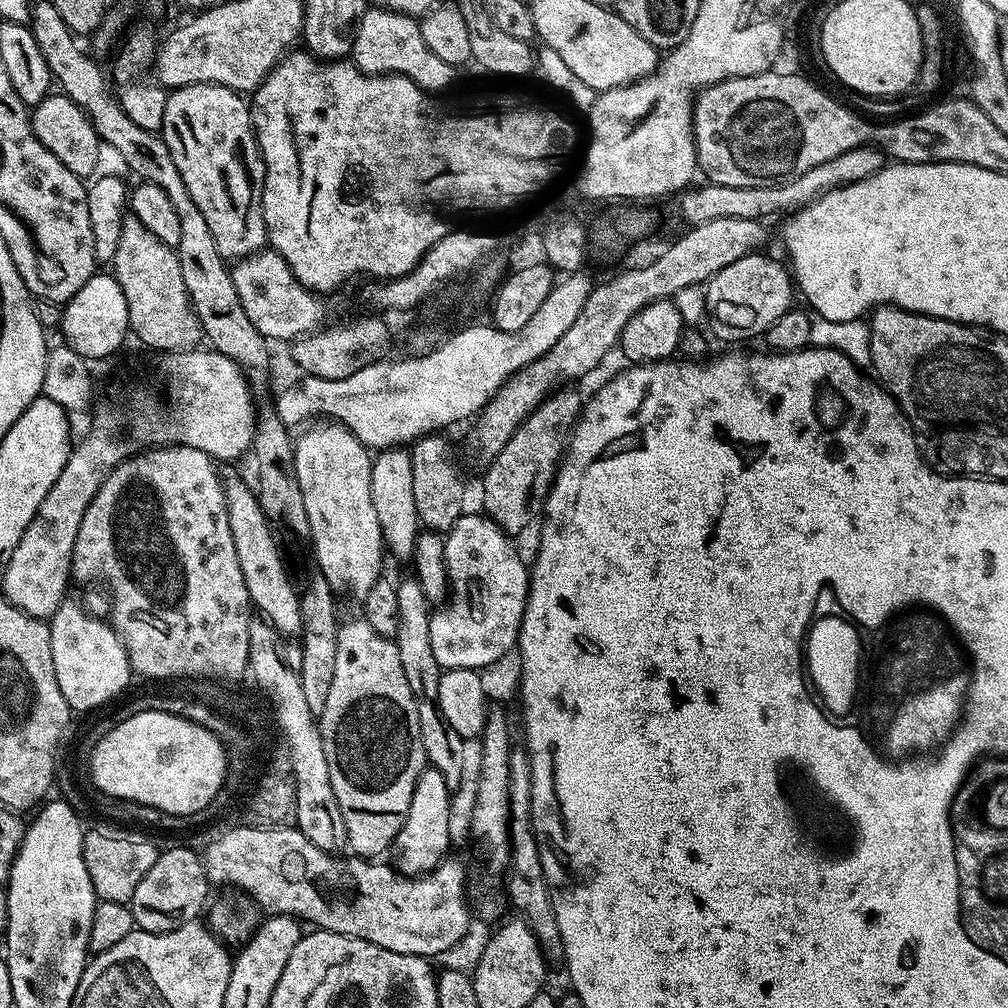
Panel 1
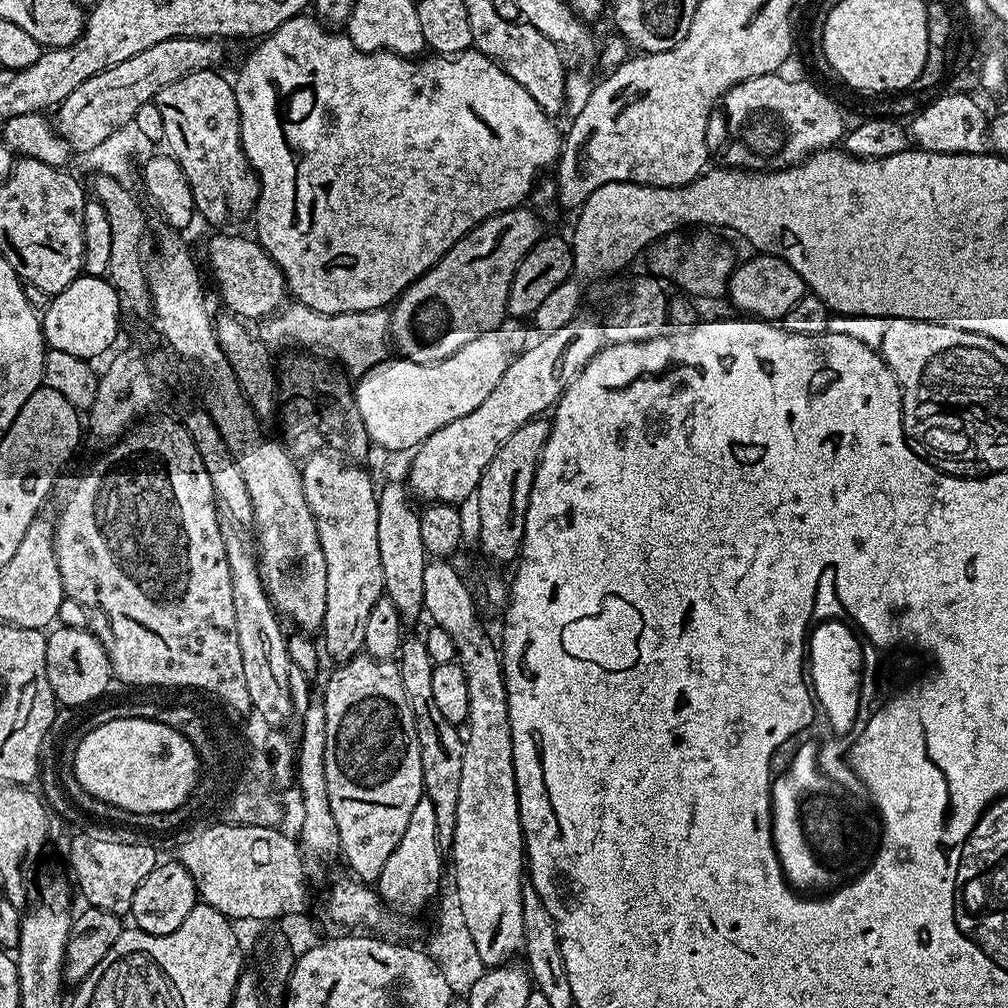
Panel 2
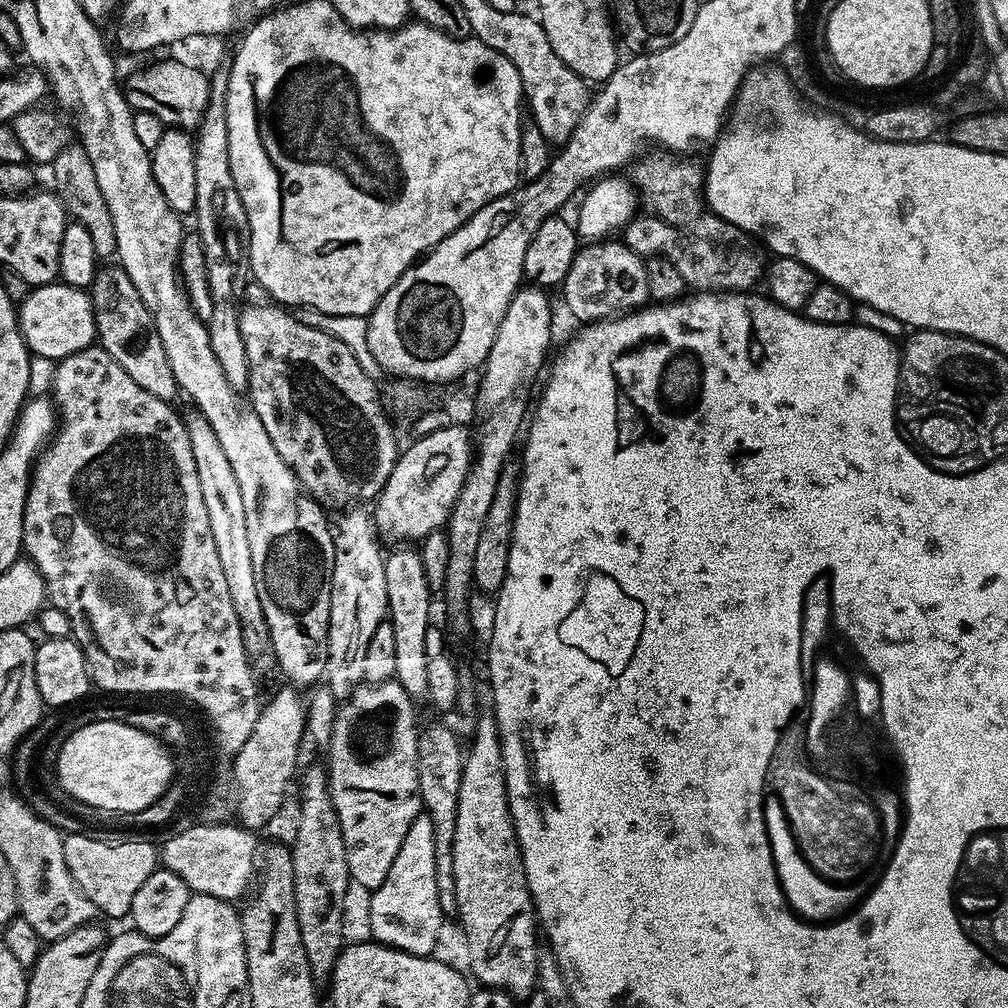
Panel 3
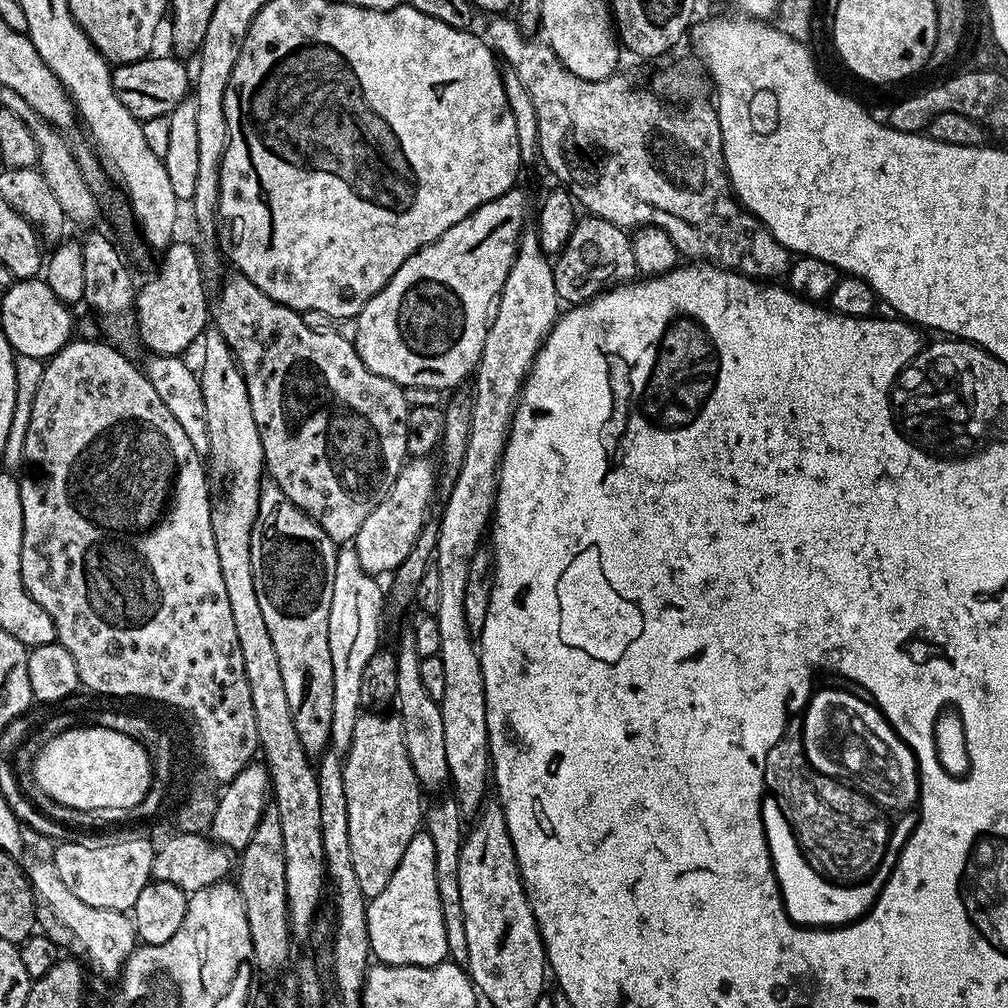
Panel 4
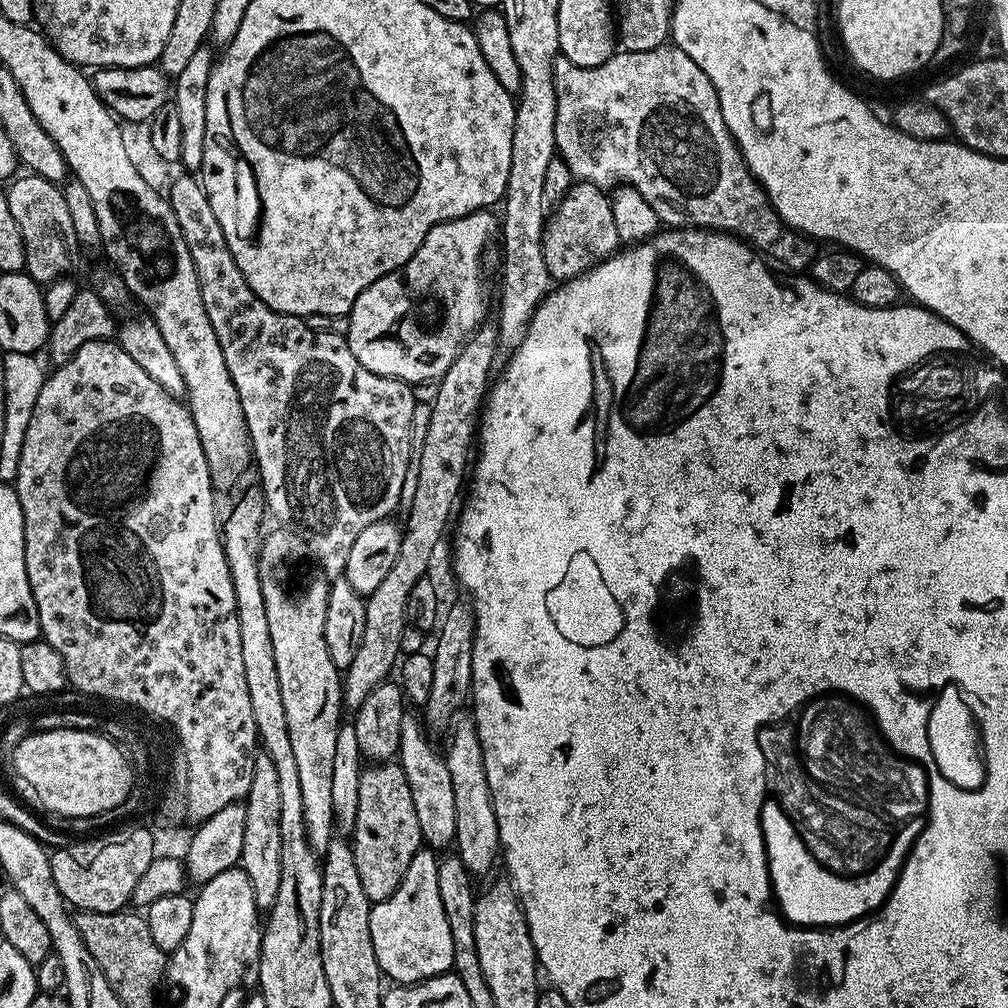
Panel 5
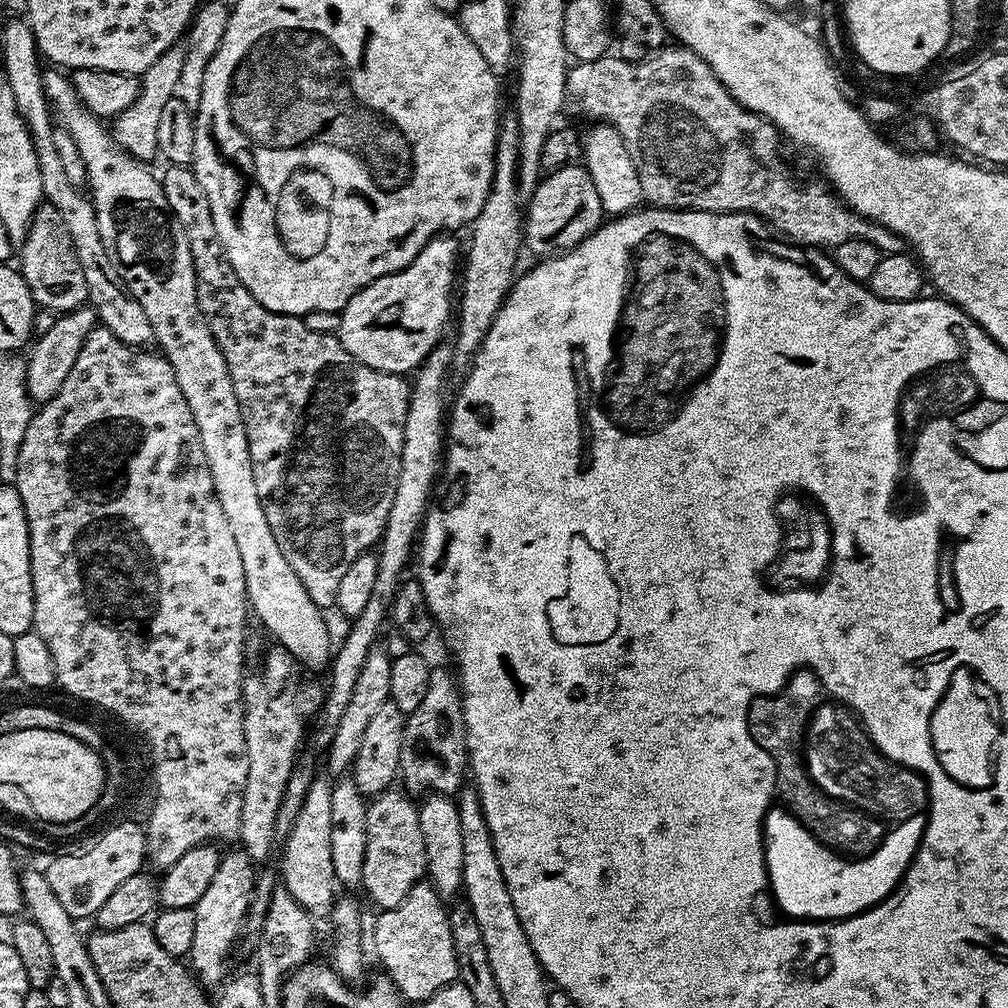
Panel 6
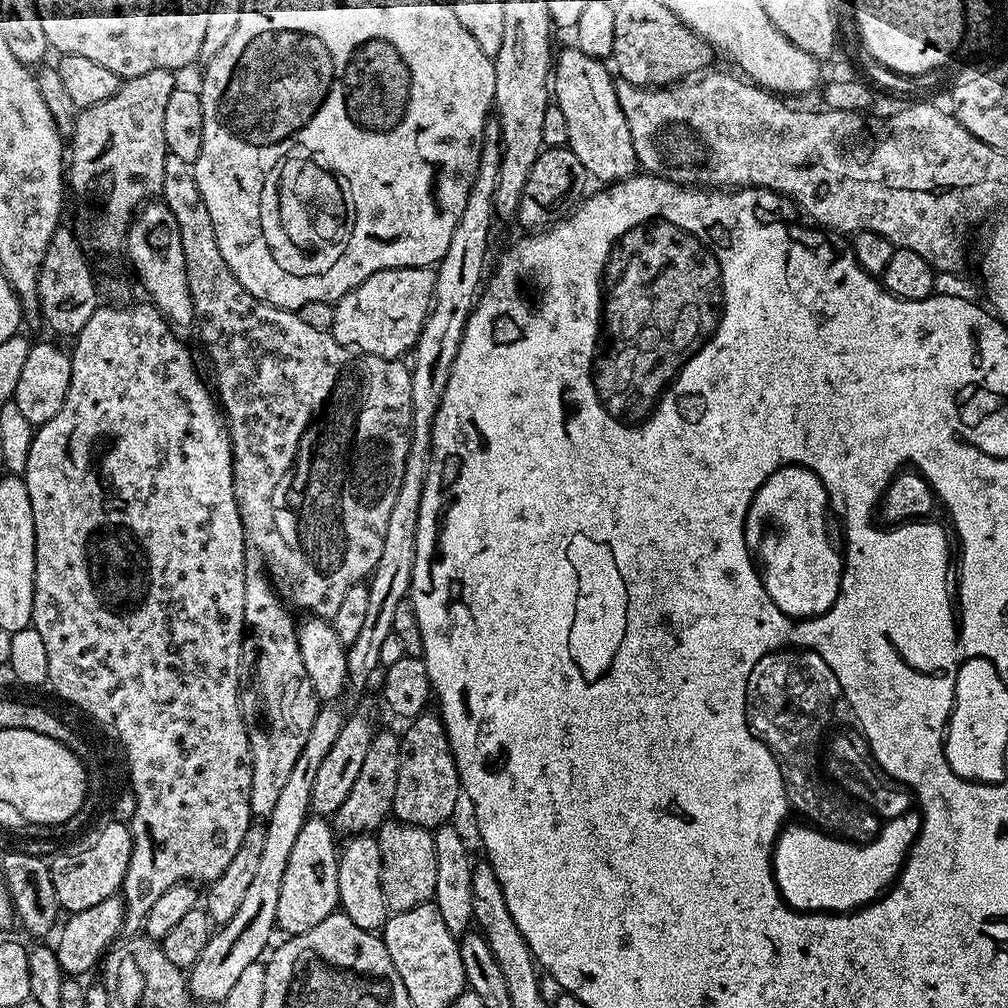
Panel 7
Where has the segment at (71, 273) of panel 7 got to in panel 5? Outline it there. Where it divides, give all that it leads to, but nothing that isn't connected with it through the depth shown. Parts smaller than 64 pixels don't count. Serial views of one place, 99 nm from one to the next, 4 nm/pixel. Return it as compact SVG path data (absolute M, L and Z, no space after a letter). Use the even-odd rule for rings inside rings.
M20 174L7 185L6 191L10 214L14 214L22 234L26 275L41 286L67 277L76 260L78 245L74 218L70 218L70 210L66 207L63 187L35 174Z

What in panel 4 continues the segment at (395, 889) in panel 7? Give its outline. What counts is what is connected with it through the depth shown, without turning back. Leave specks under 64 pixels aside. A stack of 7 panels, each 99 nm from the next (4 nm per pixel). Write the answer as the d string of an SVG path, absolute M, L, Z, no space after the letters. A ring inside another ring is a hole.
M368 710L360 715L354 726L350 750L342 760L346 811L350 817L350 858L354 861L354 874L365 898L377 896L386 890L394 870L398 870L398 862L402 862L406 846L410 846L410 838L414 838L414 834L422 828L422 789L414 774L414 766L410 766L410 754L406 754L402 722L399 715L383 716L380 712L383 711Z

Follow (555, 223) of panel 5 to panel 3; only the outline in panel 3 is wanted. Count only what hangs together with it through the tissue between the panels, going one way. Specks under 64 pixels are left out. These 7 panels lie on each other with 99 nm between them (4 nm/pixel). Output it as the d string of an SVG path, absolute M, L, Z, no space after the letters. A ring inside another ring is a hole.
M616 238L588 242L577 251L562 285L564 304L580 322L595 322L635 312L649 303L648 265L645 257Z

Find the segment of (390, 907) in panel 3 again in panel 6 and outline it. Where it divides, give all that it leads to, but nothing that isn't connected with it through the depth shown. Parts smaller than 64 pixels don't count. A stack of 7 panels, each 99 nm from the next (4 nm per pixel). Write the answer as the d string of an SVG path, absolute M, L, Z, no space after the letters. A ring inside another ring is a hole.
M427 882L415 884L397 908L385 908L379 913L372 940L383 971L396 986L405 1001L430 998L438 990L457 979L454 942L450 934L446 901Z

